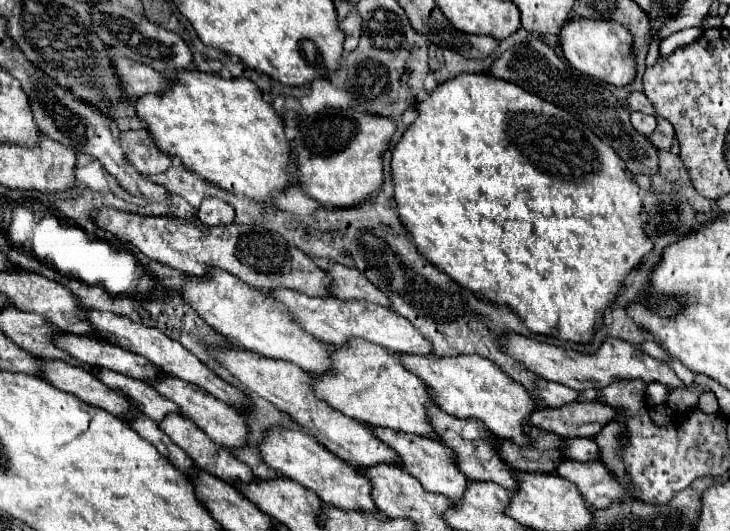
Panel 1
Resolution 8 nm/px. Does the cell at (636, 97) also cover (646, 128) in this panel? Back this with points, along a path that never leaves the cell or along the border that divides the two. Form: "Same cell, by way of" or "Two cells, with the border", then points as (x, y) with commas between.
Two cells, with the border (630, 111), (639, 111), (643, 114), (655, 115)

